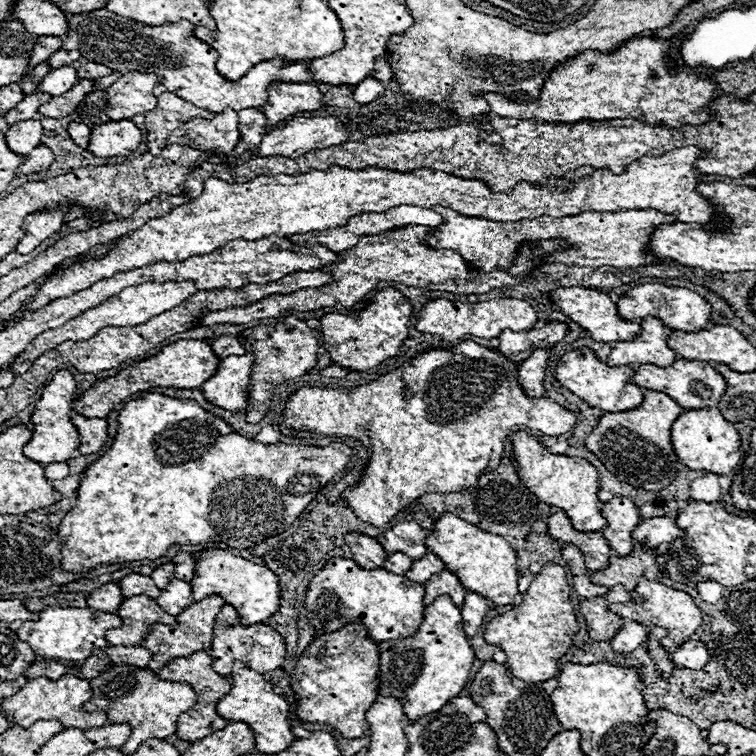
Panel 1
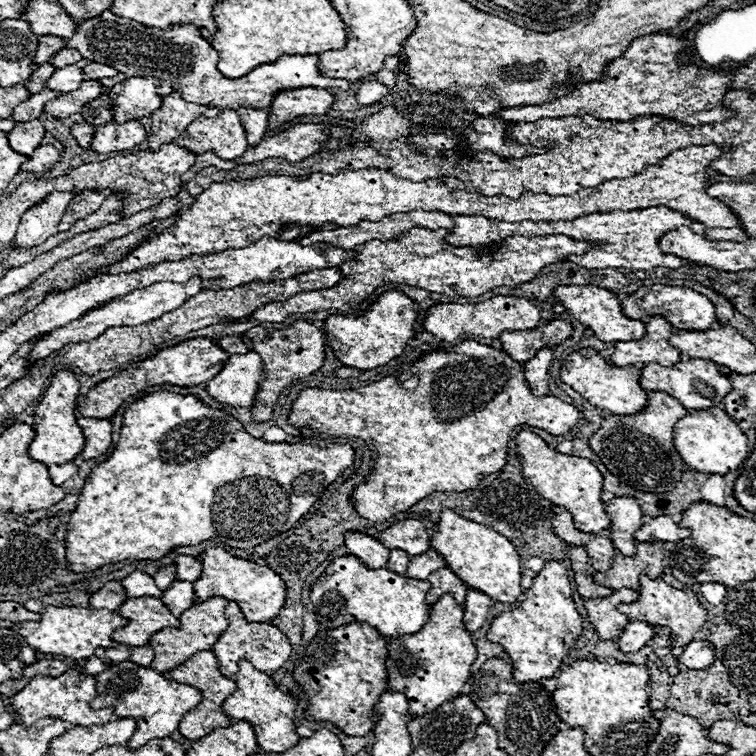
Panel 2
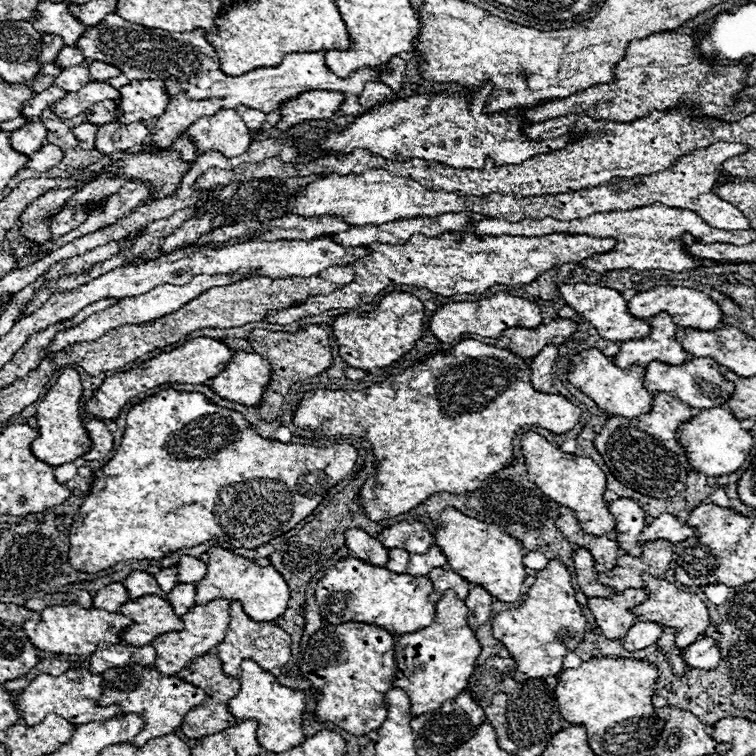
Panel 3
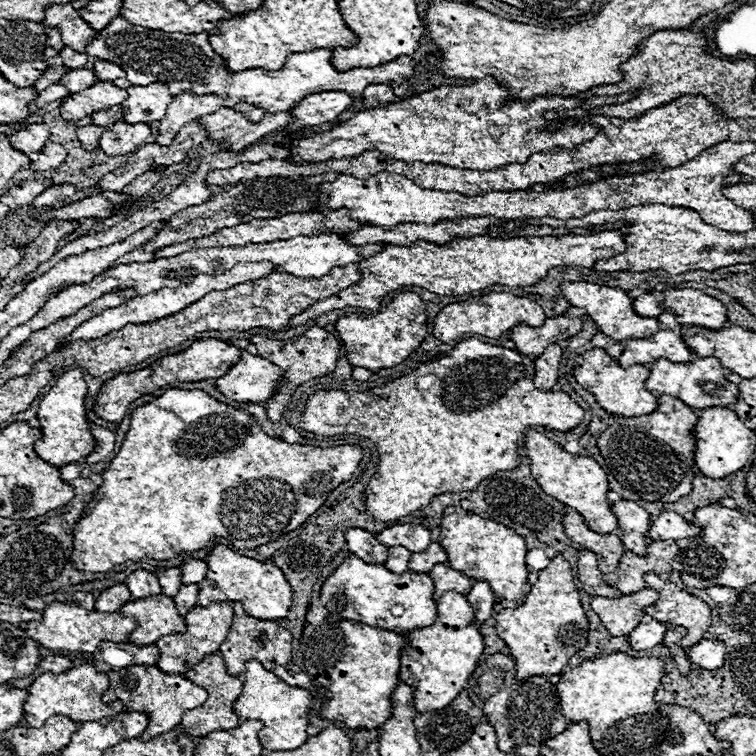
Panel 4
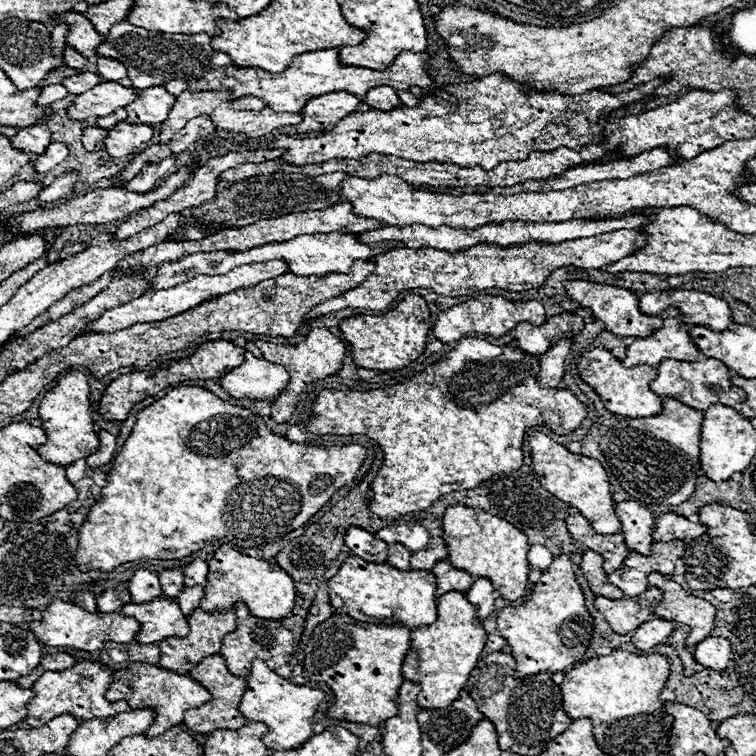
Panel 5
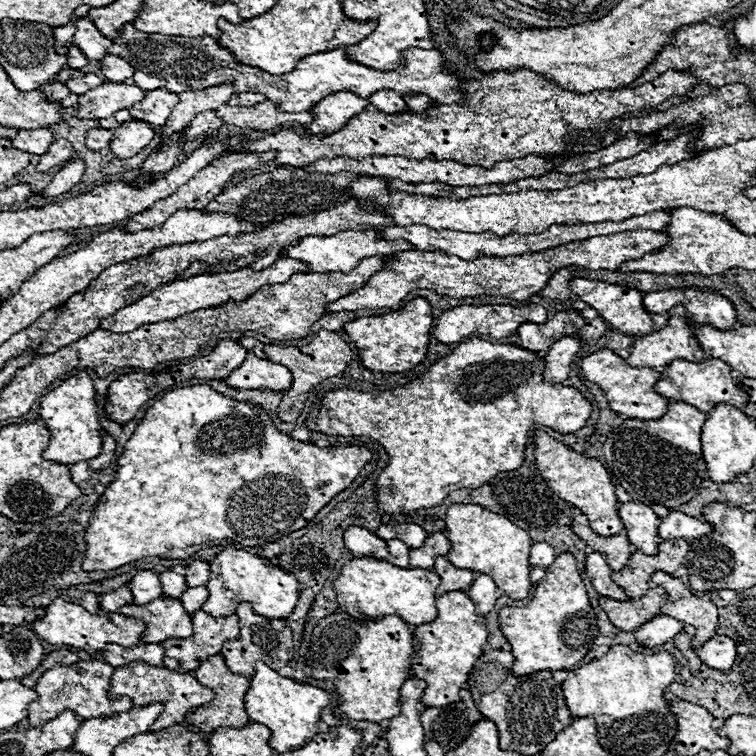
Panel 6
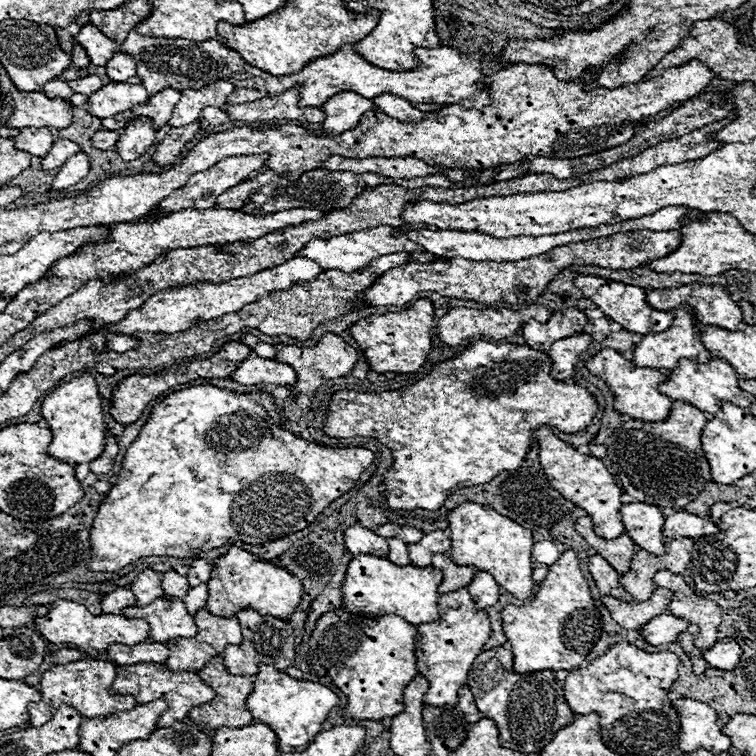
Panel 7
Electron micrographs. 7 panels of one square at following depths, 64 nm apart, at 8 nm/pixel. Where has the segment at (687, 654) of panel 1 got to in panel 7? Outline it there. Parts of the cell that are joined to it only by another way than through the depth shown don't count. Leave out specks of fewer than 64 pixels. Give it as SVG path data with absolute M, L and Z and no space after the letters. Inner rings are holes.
M722 638L712 648L704 650L702 656L712 668L732 670L740 662L740 646L738 646L738 642L734 638Z

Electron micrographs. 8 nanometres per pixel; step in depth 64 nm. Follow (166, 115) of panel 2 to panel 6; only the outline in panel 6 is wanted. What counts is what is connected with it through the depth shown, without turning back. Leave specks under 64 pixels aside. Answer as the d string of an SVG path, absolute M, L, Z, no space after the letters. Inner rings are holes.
M232 84L212 86L206 90L186 90L186 92L178 94L180 100L178 100L176 108L168 116L166 124L160 128L162 140L168 140L174 132L186 128L196 114L206 112L206 110L216 110L220 104L226 104L232 94L234 94Z

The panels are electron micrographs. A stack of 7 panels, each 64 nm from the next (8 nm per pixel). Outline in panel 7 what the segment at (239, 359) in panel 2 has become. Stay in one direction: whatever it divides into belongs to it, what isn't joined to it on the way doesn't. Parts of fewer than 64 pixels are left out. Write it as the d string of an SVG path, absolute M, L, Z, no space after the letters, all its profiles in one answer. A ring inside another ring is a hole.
M254 352L236 368L232 380L244 386L254 384L278 384L278 386L292 386L296 382L296 372L288 364L280 364L274 360L262 360Z

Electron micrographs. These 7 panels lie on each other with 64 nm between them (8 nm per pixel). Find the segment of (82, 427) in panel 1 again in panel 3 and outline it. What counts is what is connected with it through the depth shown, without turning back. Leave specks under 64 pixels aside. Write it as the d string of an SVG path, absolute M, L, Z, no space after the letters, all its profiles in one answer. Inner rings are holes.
M84 420L84 428L88 428L88 436L92 440L90 450L84 454L84 460L100 460L114 448L114 436L102 420Z

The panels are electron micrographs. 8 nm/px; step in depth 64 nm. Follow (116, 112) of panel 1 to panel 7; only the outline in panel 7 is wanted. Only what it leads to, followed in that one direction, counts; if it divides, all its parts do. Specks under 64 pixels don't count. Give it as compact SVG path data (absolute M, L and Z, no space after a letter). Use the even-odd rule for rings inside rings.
M168 88L168 90L162 90L162 92L150 94L144 104L138 104L136 108L132 108L132 114L136 118L150 118L156 124L156 130L158 130L158 128L168 124L172 108L178 100L180 100L180 92Z

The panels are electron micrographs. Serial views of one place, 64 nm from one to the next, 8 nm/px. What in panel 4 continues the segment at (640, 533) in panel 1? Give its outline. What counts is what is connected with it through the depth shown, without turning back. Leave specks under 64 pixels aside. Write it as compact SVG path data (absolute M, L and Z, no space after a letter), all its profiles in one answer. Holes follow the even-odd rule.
M664 510L658 518L652 520L648 528L648 538L650 540L682 540L682 538L694 538L700 534L700 528L686 522L682 516L676 512Z

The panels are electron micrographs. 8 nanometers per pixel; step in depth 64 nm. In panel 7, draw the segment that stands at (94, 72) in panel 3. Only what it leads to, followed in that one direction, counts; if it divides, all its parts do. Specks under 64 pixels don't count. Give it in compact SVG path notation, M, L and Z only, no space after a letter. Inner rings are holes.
M116 52L116 56L112 56L106 64L106 74L112 82L126 82L128 78L136 76L136 64L130 56Z

